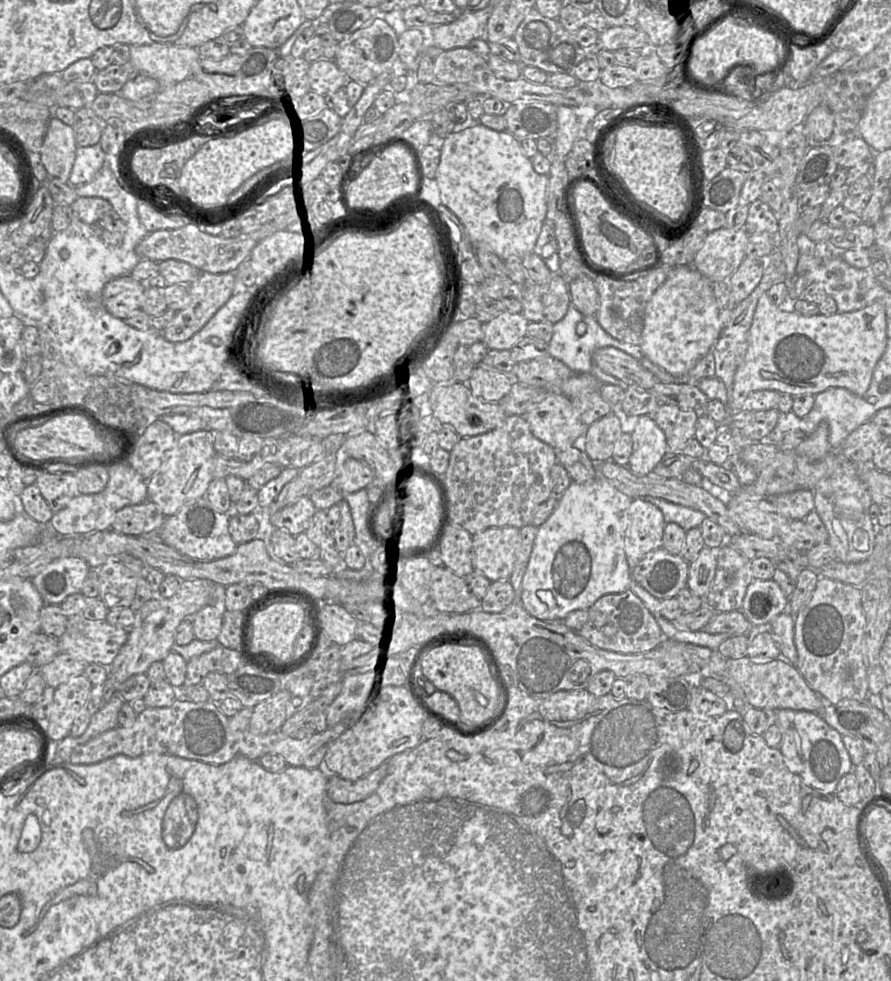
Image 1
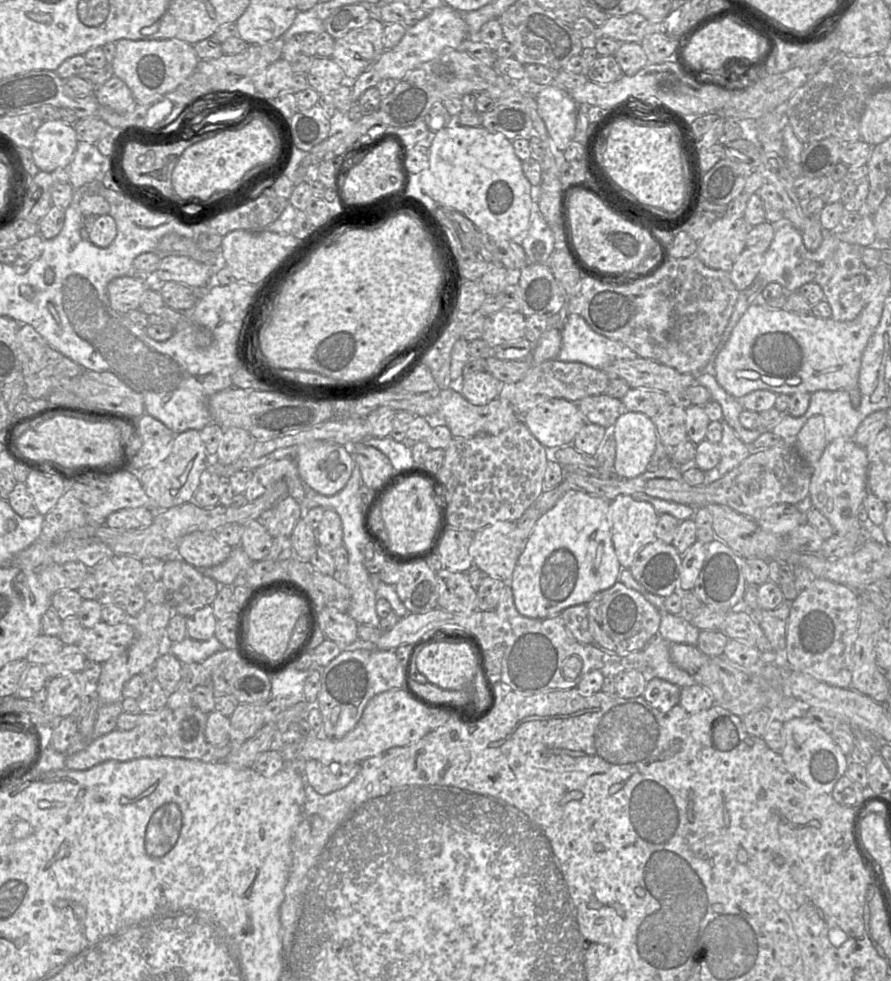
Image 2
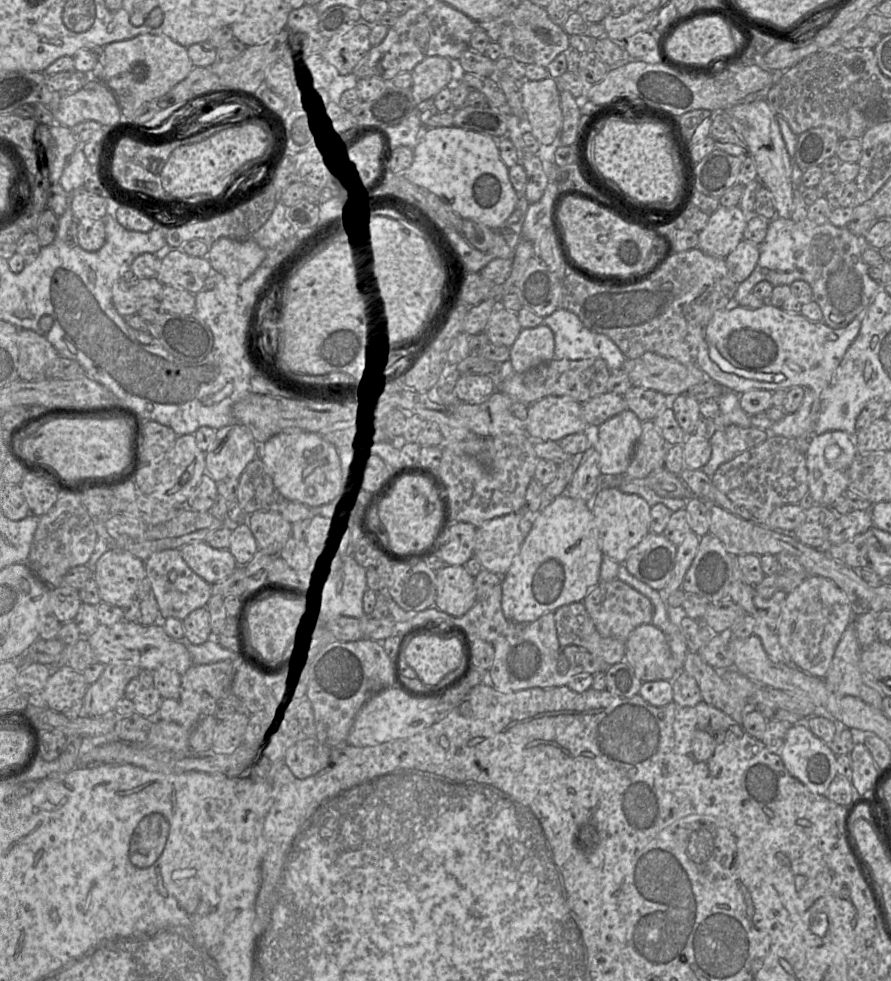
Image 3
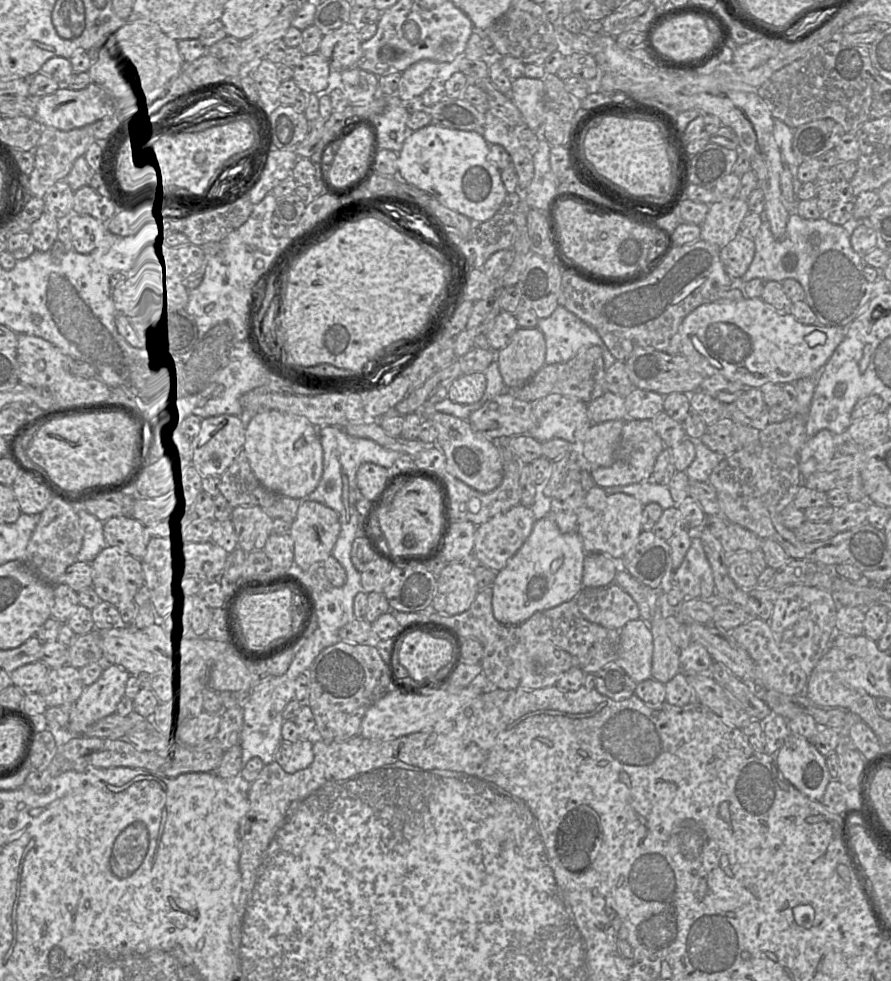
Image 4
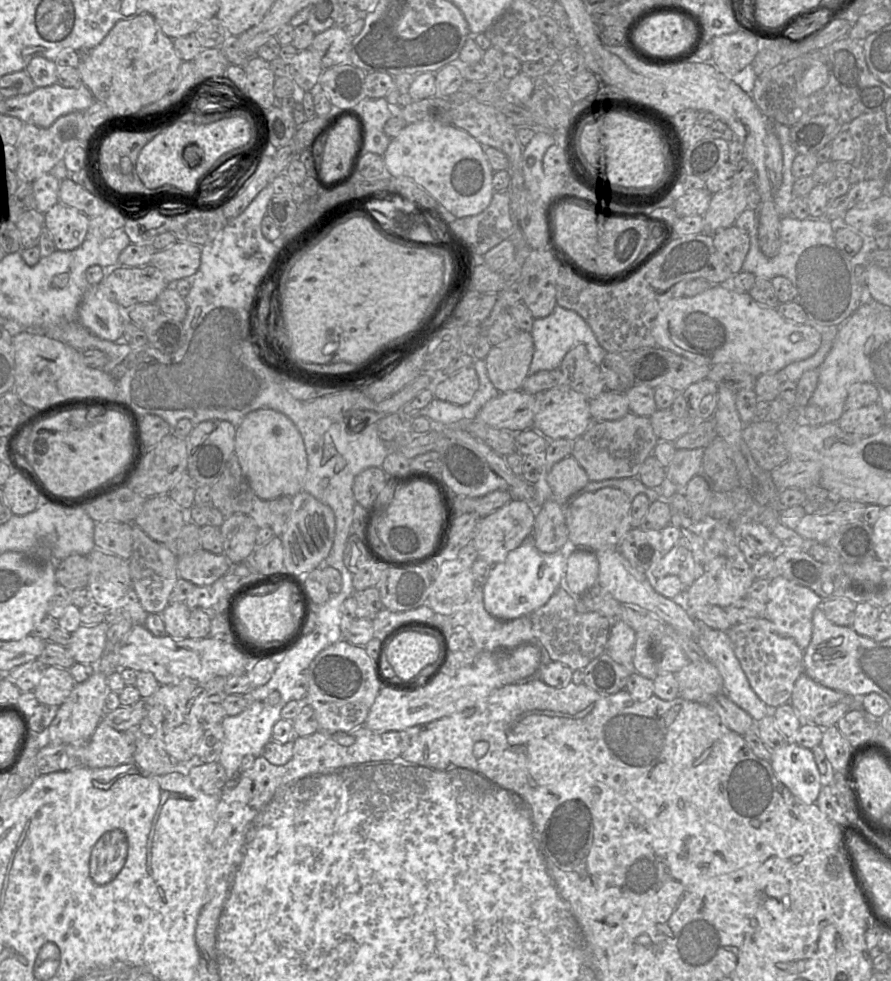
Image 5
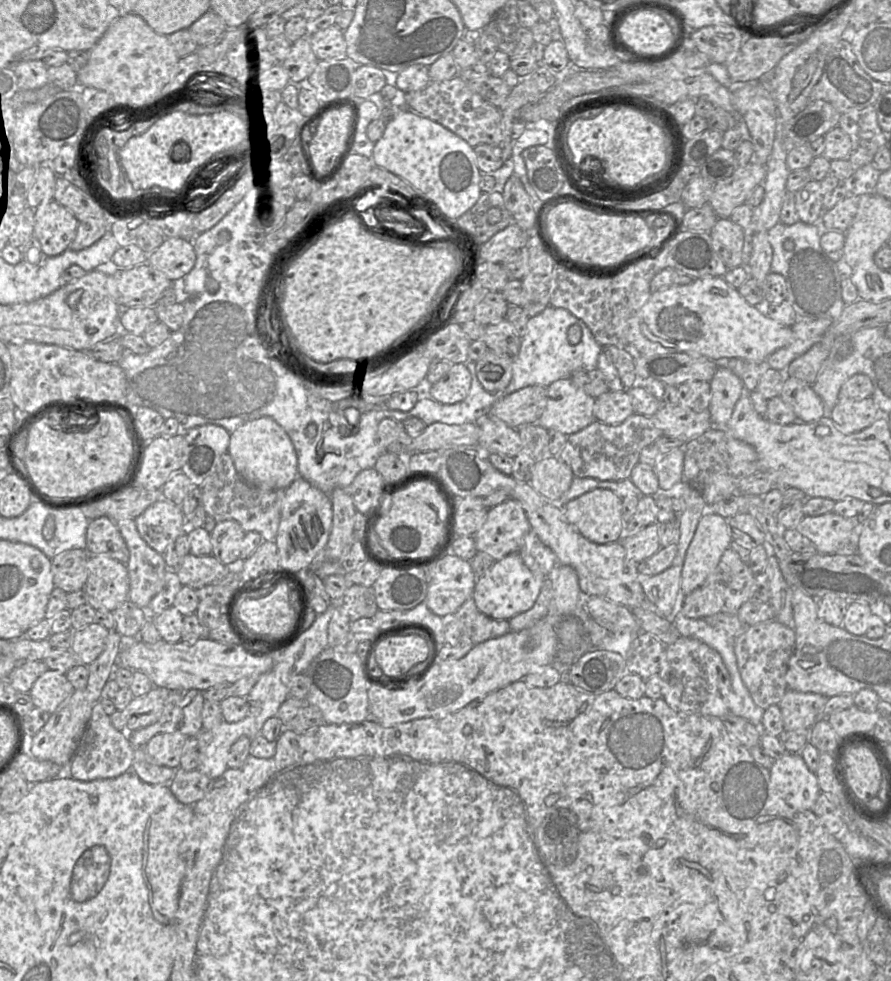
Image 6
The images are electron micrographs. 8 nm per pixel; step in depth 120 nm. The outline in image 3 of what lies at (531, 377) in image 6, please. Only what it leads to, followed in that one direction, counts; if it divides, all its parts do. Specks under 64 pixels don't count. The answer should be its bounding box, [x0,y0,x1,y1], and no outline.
[544,307,627,372]

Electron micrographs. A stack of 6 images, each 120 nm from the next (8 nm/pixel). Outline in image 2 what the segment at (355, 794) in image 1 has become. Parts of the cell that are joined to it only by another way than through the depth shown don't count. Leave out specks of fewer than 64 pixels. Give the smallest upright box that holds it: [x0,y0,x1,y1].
[303,760,360,795]

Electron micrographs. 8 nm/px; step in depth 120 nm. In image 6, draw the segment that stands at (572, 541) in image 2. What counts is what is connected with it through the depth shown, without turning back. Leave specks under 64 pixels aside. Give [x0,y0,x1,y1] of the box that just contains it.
[472,552,548,620]

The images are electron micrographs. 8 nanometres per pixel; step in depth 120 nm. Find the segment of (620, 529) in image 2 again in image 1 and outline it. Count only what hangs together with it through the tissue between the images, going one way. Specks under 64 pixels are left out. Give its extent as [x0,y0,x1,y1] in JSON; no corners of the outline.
[624,498,665,570]

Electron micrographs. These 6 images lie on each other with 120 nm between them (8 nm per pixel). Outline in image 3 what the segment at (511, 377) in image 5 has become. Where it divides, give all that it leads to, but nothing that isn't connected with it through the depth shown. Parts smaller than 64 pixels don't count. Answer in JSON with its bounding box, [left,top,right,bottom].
[510,324,554,373]

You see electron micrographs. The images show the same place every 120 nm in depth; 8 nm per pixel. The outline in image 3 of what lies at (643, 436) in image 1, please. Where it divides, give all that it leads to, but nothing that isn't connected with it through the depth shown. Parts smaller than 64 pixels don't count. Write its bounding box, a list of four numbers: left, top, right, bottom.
[589,409,642,475]

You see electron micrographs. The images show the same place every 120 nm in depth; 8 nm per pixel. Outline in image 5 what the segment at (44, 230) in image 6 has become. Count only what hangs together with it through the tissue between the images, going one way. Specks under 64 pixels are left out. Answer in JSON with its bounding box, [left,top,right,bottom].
[44,202,90,250]

